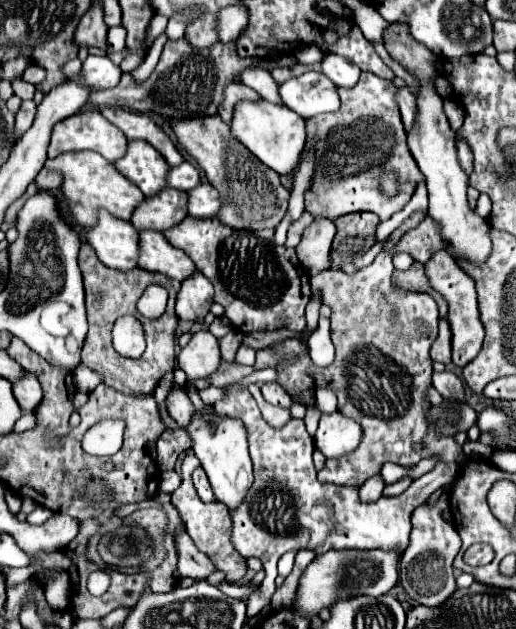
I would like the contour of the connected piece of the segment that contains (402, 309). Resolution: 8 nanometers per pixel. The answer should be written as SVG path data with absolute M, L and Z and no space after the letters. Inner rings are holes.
M428 216L390 252L380 252L370 266L354 274L332 268L310 278L312 292L320 294L324 304L332 308L330 336L336 351L334 362L328 368L318 368L306 354L294 356L294 362L282 362L280 368L276 368L276 382L290 396L313 389L313 383L314 388L325 384L338 396L338 412L356 420L364 430L362 446L348 456L330 460L324 470L318 472L320 482L344 486L350 482L350 486L362 486L368 478L376 476L386 462L412 466L430 456L438 456L438 462L456 462L462 454L462 446L458 446L454 438L436 434L426 418L432 406L428 400L428 388L432 386L430 346L438 336L438 306L428 294L400 292L392 286L394 252L406 250L420 254L448 250L438 228L436 220ZM416 442L424 442L426 448L416 452L412 448Z

